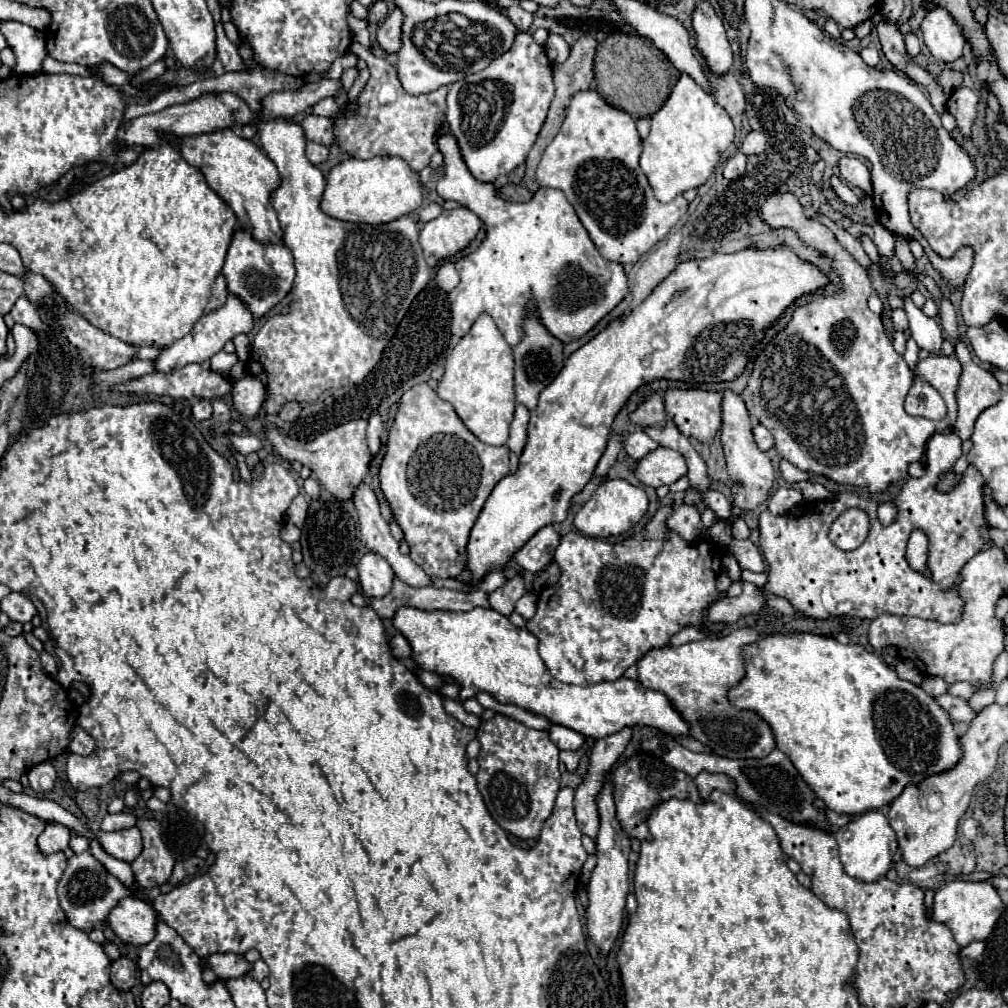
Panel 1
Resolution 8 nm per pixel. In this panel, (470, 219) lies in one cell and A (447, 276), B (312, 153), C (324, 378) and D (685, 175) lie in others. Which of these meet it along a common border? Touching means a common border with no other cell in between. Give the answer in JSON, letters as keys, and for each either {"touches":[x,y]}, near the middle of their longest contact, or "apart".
{"A":{"touches":[441,264]},"B":"apart","C":{"touches":[422,251]},"D":"apart"}

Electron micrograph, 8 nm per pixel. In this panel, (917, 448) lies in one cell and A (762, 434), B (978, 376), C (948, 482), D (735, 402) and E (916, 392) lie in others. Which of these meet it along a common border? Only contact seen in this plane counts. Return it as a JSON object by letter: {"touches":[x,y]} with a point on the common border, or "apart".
{"A":{"touches":[768,430]},"B":{"touches":[956,389]},"C":"apart","D":{"touches":[746,408]},"E":{"touches":[923,416]}}

